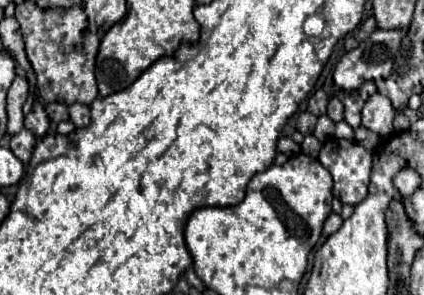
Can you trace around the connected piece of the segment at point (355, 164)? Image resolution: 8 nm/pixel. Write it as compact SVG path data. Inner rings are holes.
M329 139L321 147L319 161L333 177L335 197L349 205L357 205L365 199L373 167L371 151L355 139Z

